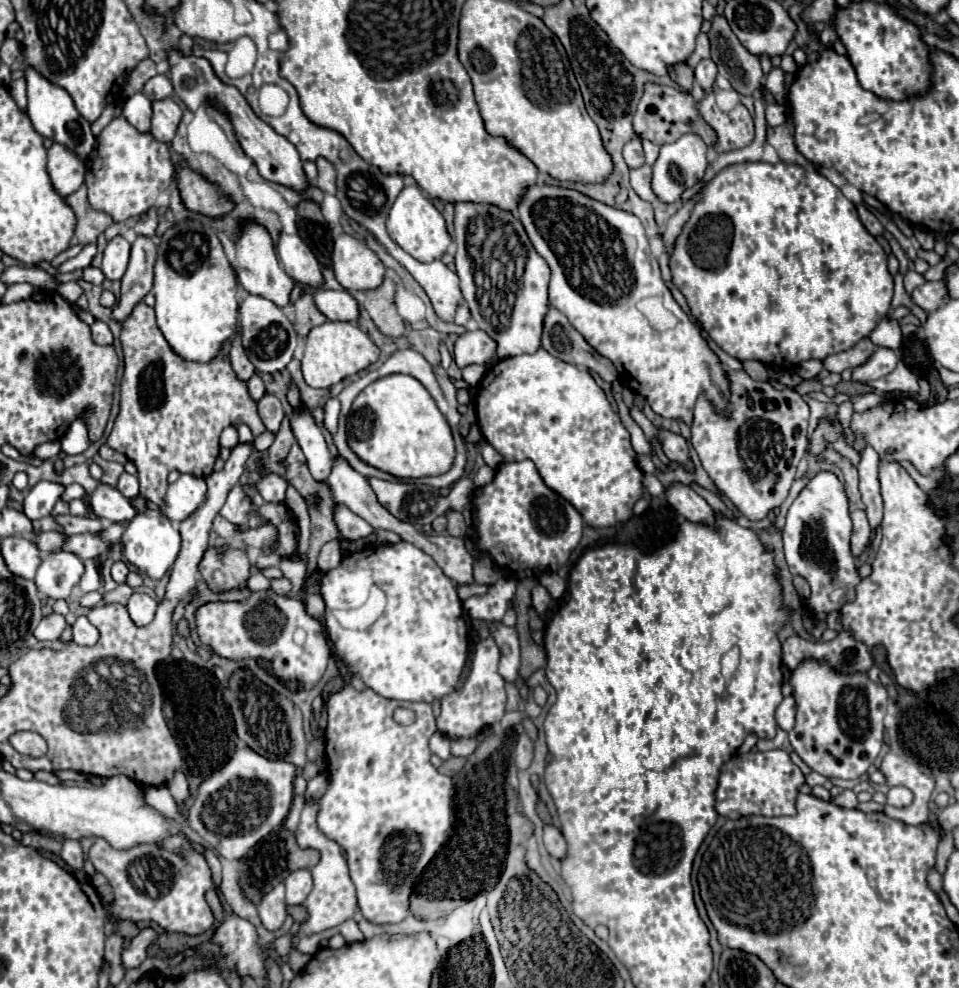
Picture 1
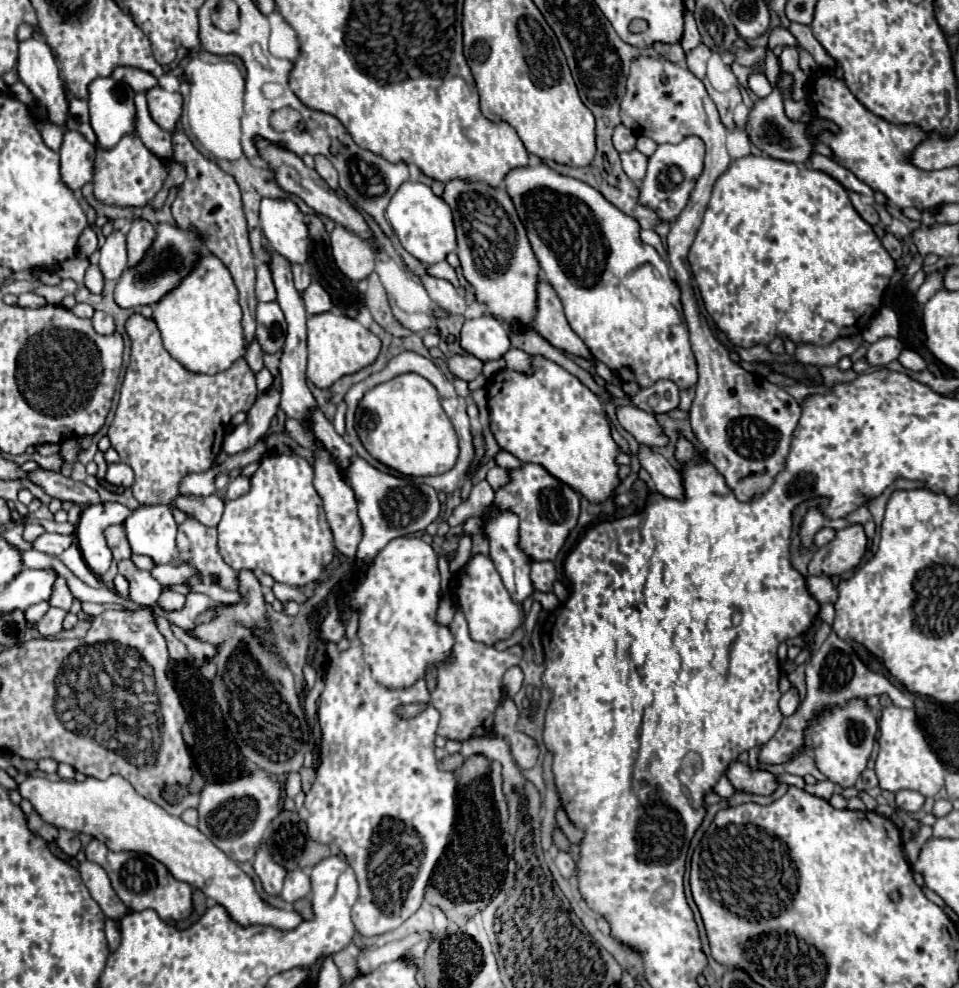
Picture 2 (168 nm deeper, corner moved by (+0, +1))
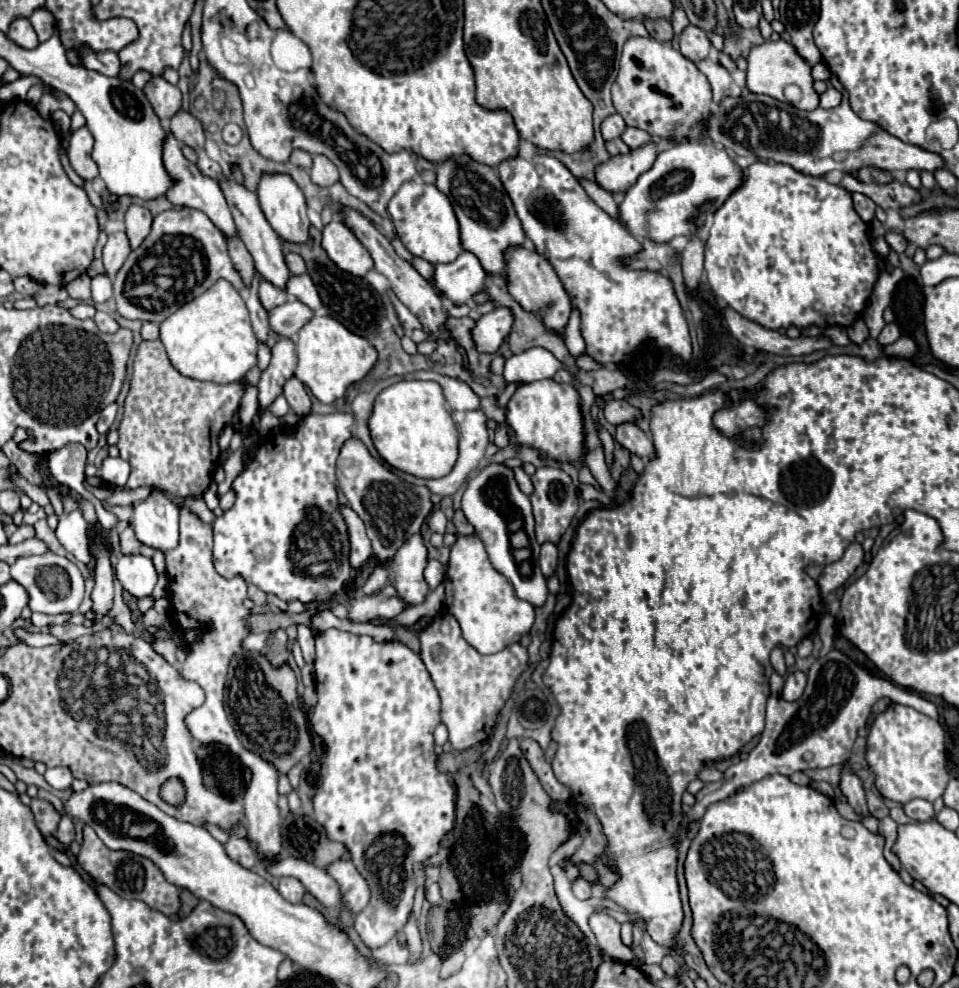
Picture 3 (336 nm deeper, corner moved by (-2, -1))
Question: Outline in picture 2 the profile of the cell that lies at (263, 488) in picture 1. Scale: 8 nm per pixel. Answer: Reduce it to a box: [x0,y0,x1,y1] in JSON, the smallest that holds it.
[226,475,252,499]

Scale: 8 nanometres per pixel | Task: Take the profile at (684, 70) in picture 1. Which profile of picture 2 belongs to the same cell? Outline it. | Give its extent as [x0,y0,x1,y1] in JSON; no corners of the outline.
[654,43,686,61]

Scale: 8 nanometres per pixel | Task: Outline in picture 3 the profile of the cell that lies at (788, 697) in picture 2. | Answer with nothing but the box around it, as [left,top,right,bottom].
[782,671,806,701]

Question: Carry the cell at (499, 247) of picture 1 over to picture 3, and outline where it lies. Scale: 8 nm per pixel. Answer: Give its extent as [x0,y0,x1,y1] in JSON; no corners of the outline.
[436,155,526,277]

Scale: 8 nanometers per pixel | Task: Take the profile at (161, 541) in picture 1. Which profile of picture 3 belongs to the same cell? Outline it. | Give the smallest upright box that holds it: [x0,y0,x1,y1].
[130,491,178,551]

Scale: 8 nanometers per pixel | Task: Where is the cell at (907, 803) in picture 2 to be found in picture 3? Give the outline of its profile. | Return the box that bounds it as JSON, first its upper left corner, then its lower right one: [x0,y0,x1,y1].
[904,799,936,821]

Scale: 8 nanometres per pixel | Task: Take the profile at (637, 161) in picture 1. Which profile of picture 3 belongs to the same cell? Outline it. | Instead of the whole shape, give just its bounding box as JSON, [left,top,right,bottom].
[600,113,626,141]

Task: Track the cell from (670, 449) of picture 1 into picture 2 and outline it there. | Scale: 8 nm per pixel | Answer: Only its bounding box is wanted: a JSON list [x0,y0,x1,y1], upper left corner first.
[616,407,668,449]

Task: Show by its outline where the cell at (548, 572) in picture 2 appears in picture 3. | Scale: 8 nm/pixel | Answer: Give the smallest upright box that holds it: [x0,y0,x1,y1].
[540,543,558,577]

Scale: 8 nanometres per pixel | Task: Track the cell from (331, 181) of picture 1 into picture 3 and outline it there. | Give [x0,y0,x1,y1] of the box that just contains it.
[310,155,338,187]

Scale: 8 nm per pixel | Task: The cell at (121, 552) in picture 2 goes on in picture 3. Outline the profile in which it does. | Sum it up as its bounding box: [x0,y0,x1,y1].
[120,525,156,557]

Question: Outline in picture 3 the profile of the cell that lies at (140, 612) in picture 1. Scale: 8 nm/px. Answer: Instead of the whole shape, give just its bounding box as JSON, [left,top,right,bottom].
[114,555,158,597]

